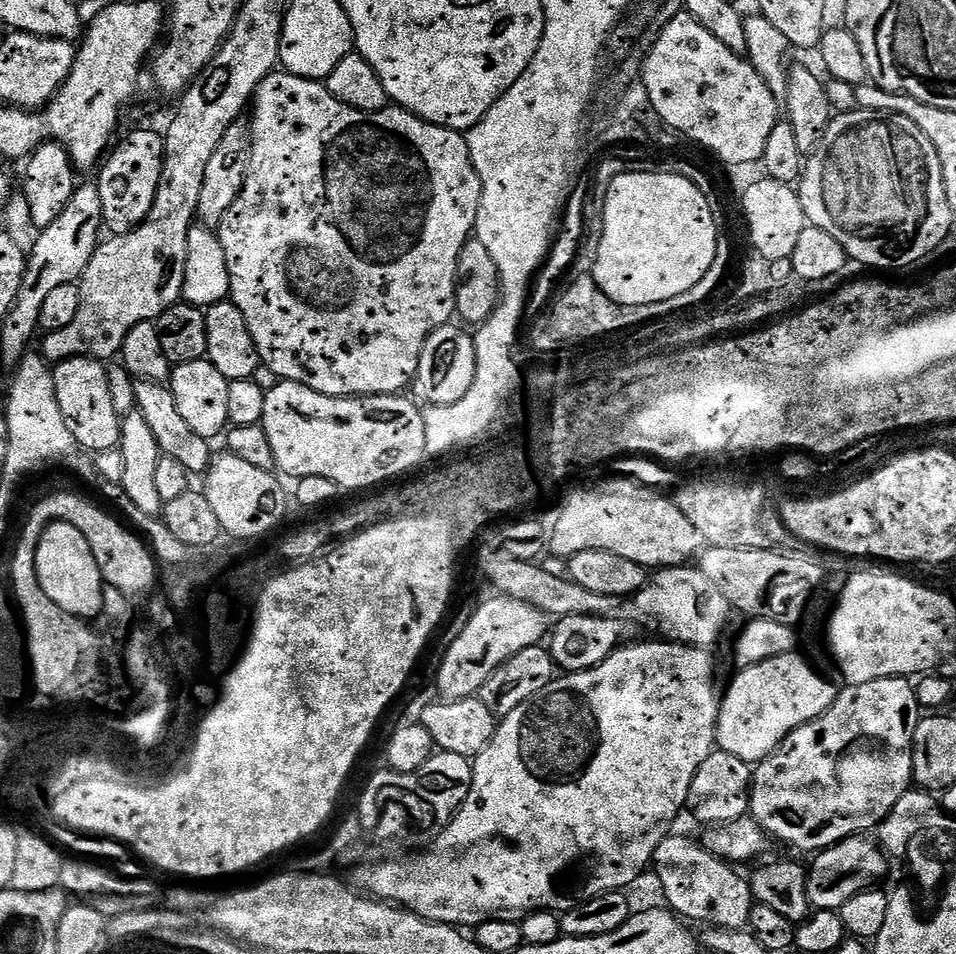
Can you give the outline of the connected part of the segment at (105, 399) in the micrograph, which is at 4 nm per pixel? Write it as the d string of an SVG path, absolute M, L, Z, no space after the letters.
M79 356L62 361L52 368L54 390L58 394L58 406L62 406L62 418L77 445L91 454L113 451L120 442L120 421L122 417L114 410L110 398L108 368L99 360Z

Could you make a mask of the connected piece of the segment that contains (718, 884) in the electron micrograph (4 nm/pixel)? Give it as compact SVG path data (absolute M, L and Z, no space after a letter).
M670 834L654 850L651 867L656 868L660 888L664 891L667 907L685 921L697 920L700 926L738 930L748 928L750 910L754 903L752 888L747 879L739 876L729 861L713 855L699 839Z

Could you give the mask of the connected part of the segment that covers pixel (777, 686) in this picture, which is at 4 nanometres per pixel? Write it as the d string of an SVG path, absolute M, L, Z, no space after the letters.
M796 652L766 658L740 668L737 673L718 700L720 713L716 722L716 748L753 766L765 760L798 726L824 713L838 691L837 685L819 676Z

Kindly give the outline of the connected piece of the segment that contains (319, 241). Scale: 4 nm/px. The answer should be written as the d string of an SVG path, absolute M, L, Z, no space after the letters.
M283 70L270 73L262 82L262 86L258 86L251 112L252 156L248 160L246 182L242 188L242 194L238 194L234 206L230 206L230 210L226 210L222 222L218 225L218 235L222 242L222 250L226 250L226 266L230 270L230 290L232 291L230 299L238 306L238 310L242 310L242 318L246 318L246 326L250 326L250 338L254 338L254 346L258 346L261 364L274 370L280 380L293 380L302 386L310 386L310 390L314 390L318 394L326 394L327 396L390 396L403 393L404 387L407 384L409 387L416 379L418 362L426 338L434 330L438 330L456 316L456 275L460 265L460 255L464 249L464 243L473 235L482 198L482 182L478 178L476 161L470 158L467 139L452 128L443 128L430 123L429 120L422 120L413 112L408 112L399 106L389 106L380 112L354 110L350 106L338 102L338 98L334 98L334 94L330 94L327 83L319 80L307 80L301 76L295 76L293 72Z

